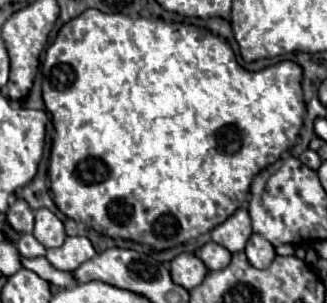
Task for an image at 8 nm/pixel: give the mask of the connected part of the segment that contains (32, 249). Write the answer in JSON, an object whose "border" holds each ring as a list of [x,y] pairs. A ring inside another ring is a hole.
{"border":[[[22,234],[18,244],[16,244],[18,252],[26,258],[38,258],[38,256],[46,256],[46,248],[32,236],[32,234]]]}

